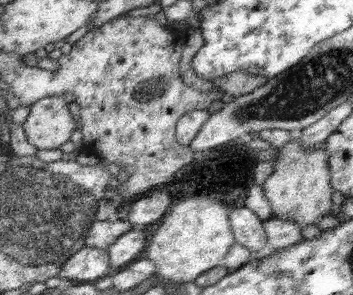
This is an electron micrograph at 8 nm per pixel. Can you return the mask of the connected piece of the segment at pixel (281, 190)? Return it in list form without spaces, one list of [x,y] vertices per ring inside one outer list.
[[[300,139],[290,141],[278,149],[278,158],[272,174],[264,180],[262,188],[272,205],[272,218],[290,219],[303,229],[306,225],[316,224],[322,214],[328,214],[332,208],[332,187],[330,184],[329,152],[322,148],[305,150]]]

